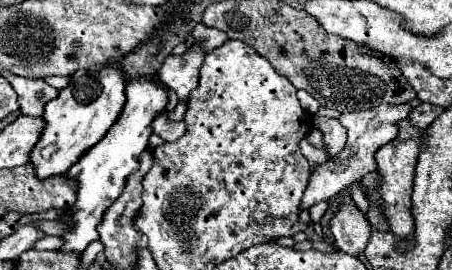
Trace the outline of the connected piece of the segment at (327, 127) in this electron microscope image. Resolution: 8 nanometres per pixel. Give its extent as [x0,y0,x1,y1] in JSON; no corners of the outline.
[314,117,346,157]

